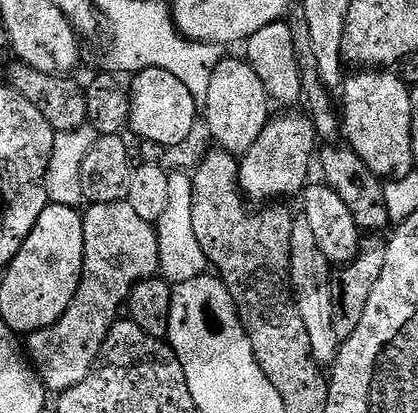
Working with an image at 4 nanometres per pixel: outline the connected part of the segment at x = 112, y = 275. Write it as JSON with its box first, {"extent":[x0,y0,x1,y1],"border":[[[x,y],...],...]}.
{"extent":[28,200,160,394],"border":[[[128,200],[90,204],[87,209],[82,212],[84,262],[76,294],[66,313],[51,328],[28,336],[29,363],[50,394],[72,390],[72,386],[80,386],[88,378],[102,355],[110,327],[119,319],[118,311],[123,311],[130,299],[130,292],[142,280],[157,277],[160,272],[155,225],[140,218]]]}

